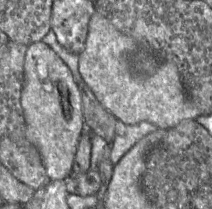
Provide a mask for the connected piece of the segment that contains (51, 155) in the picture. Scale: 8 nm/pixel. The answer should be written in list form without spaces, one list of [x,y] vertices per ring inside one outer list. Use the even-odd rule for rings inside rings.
[[[42,41],[31,43],[27,47],[20,103],[26,137],[39,151],[48,177],[51,180],[65,180],[72,172],[77,146],[85,126],[82,98],[69,67]]]

